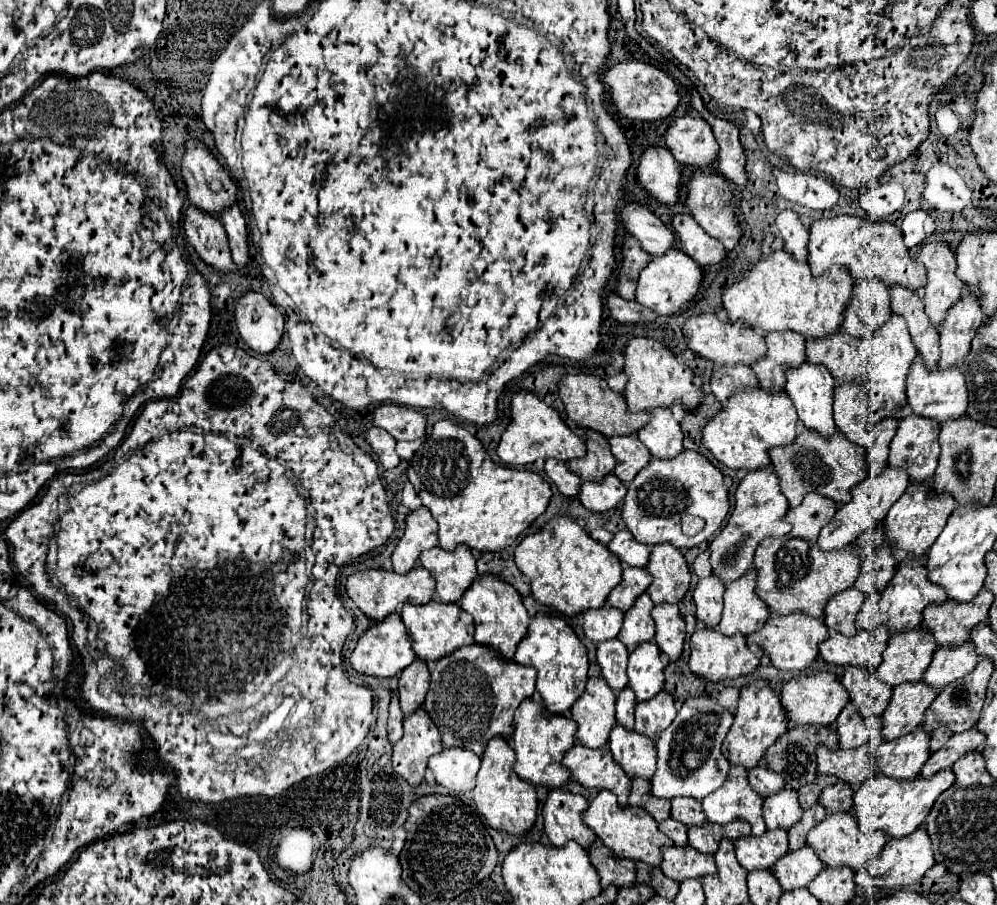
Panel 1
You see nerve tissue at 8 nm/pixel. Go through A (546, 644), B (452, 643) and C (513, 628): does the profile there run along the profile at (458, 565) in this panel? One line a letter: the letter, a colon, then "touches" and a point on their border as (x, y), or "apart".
A: apart
B: touches (445, 602)
C: touches (467, 588)

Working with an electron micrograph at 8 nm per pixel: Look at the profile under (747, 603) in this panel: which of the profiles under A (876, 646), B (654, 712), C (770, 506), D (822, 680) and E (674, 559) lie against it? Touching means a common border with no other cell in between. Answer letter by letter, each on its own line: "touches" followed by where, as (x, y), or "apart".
A: apart
B: apart
C: touches (739, 576)
D: apart
E: apart

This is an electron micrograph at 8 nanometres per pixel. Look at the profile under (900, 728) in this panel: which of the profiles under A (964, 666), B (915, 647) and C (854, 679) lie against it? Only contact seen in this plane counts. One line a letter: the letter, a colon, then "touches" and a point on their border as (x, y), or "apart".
A: touches (929, 685)
B: touches (908, 681)
C: touches (888, 703)

